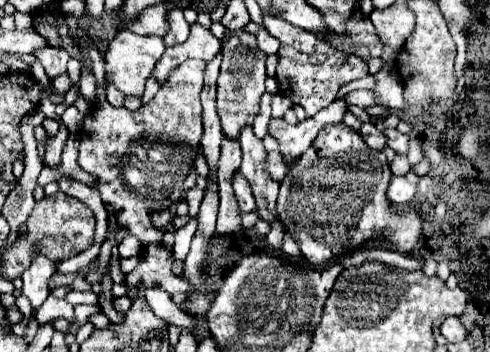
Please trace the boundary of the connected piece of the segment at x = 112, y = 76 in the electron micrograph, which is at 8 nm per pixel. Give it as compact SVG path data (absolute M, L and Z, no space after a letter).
M119 31L107 47L105 53L105 77L111 85L115 85L125 97L141 97L145 91L145 83L163 55L165 45L161 37L139 37L129 31Z

